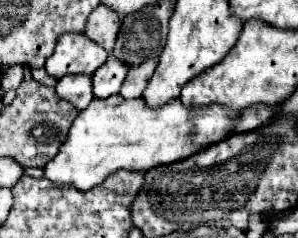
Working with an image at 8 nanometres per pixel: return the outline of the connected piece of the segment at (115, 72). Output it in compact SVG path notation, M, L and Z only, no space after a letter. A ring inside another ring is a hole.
M108 56L106 64L102 64L102 68L98 68L98 72L94 72L94 82L92 82L94 96L106 98L106 96L118 94L122 82L126 78L126 72L128 72L128 66L122 60Z

